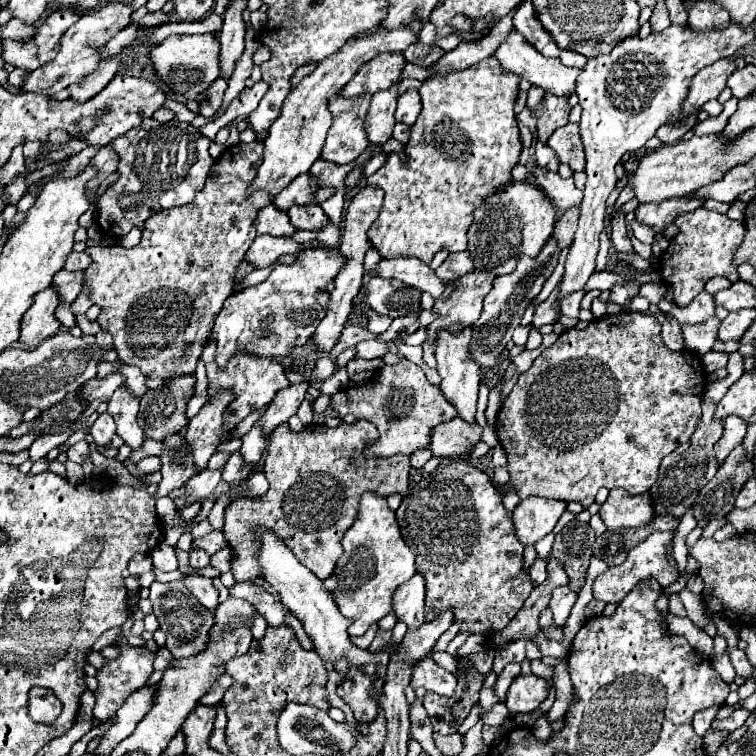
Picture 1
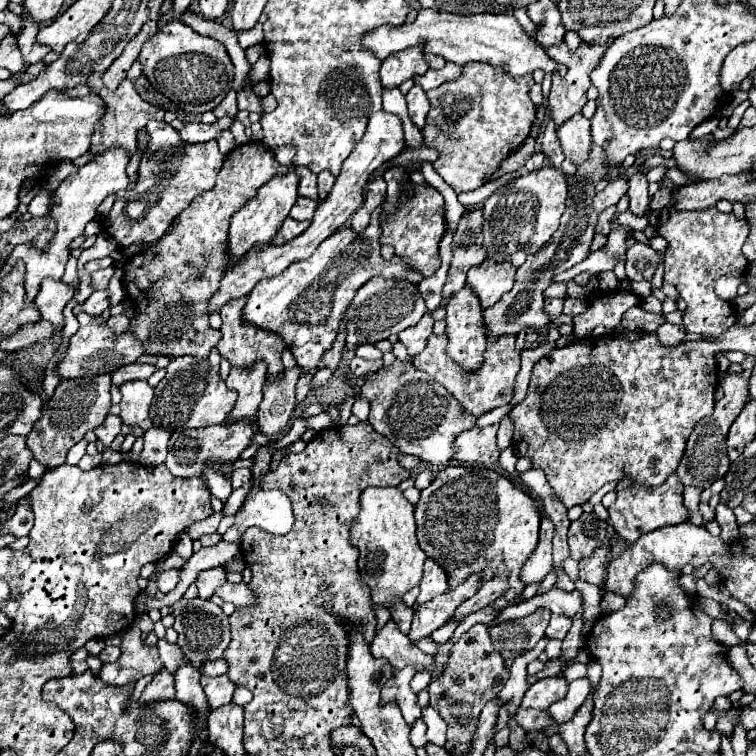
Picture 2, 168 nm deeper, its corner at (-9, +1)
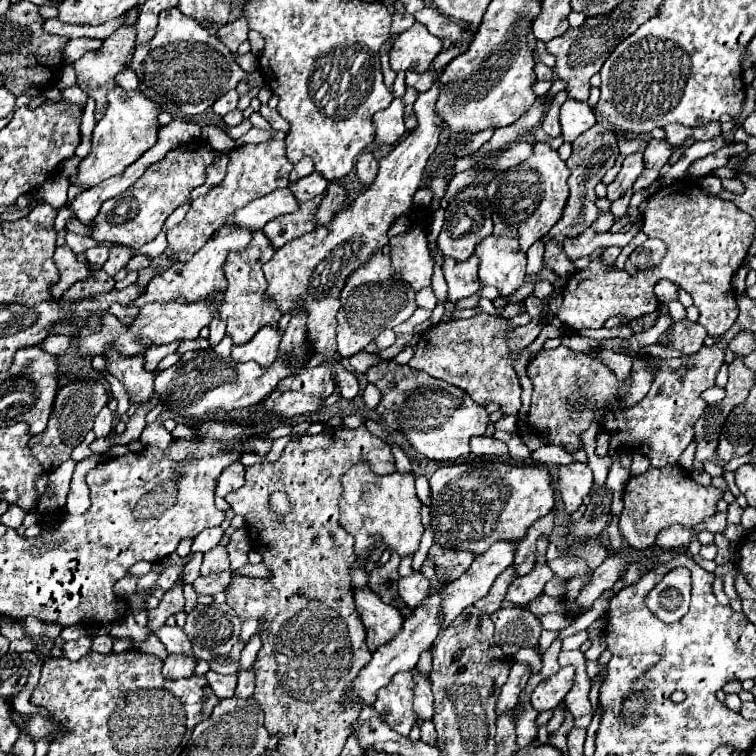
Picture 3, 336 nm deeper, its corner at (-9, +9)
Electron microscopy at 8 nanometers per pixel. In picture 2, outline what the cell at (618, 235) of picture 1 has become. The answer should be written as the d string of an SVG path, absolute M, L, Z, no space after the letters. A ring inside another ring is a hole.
M637 170L631 178L629 178L629 192L627 196L631 198L631 206L629 210L635 214L635 216L641 216L647 206L649 206L649 194L647 194L647 178L645 178L645 172Z

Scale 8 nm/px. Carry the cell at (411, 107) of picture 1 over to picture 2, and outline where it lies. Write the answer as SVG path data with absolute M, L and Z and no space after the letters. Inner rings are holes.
M413 86L407 92L405 100L407 100L407 108L409 108L411 122L421 130L425 126L425 116L427 116L427 110L429 110L429 100L427 100L423 88L421 86Z

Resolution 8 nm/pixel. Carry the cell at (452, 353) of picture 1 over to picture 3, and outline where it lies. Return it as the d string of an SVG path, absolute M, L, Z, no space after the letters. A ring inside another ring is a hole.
M471 256L465 262L453 262L451 258L445 258L443 274L445 274L447 286L449 286L449 292L447 292L449 302L467 298L481 288L479 276L477 276L477 266L479 266L477 256Z

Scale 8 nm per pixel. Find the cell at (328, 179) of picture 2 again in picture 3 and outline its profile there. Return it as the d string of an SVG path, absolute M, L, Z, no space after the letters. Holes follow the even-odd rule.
M313 172L313 174L309 174L307 178L299 180L299 184L289 184L289 188L291 188L295 194L299 194L297 200L305 202L305 200L311 200L311 198L315 198L315 196L321 196L321 194L325 192L327 184L329 184L329 182L327 182L327 178L323 178L323 174Z

